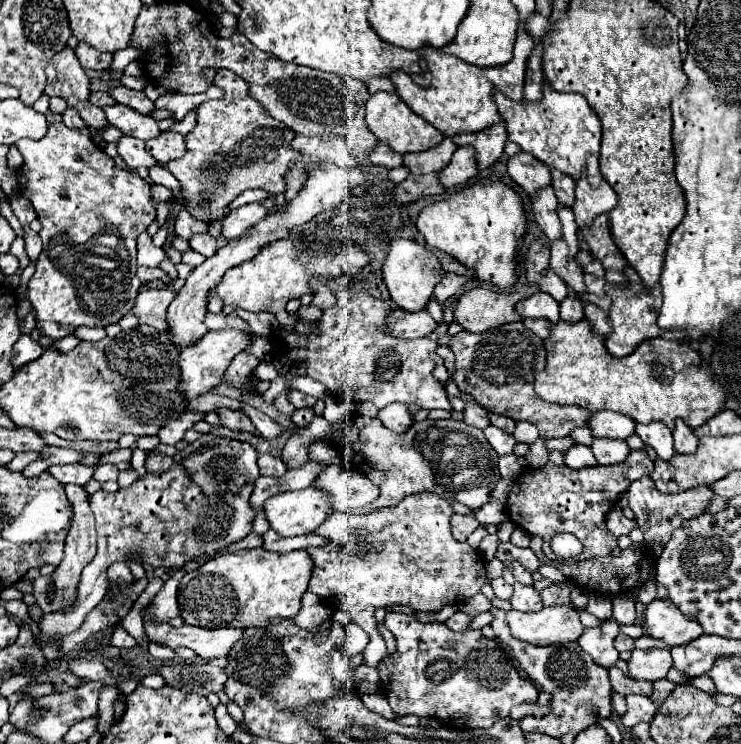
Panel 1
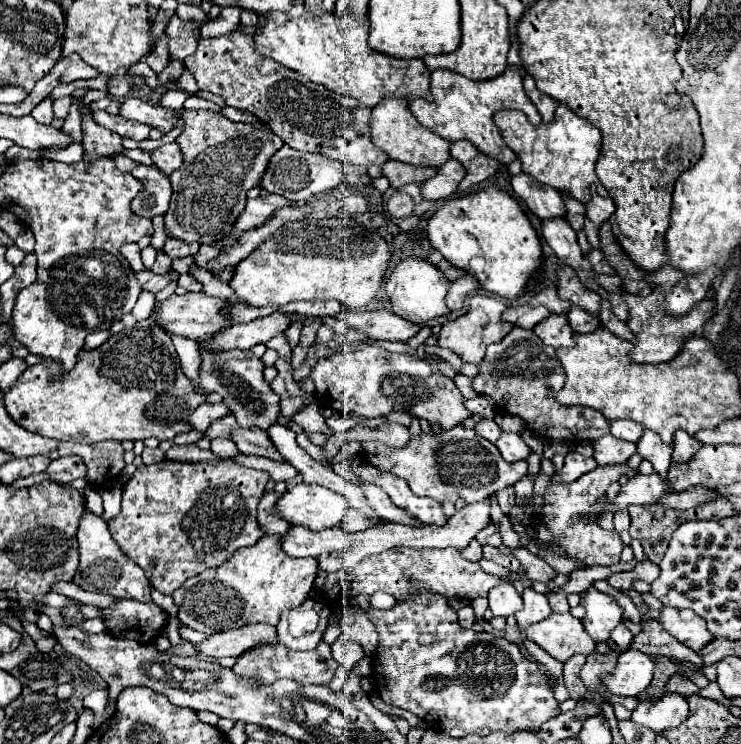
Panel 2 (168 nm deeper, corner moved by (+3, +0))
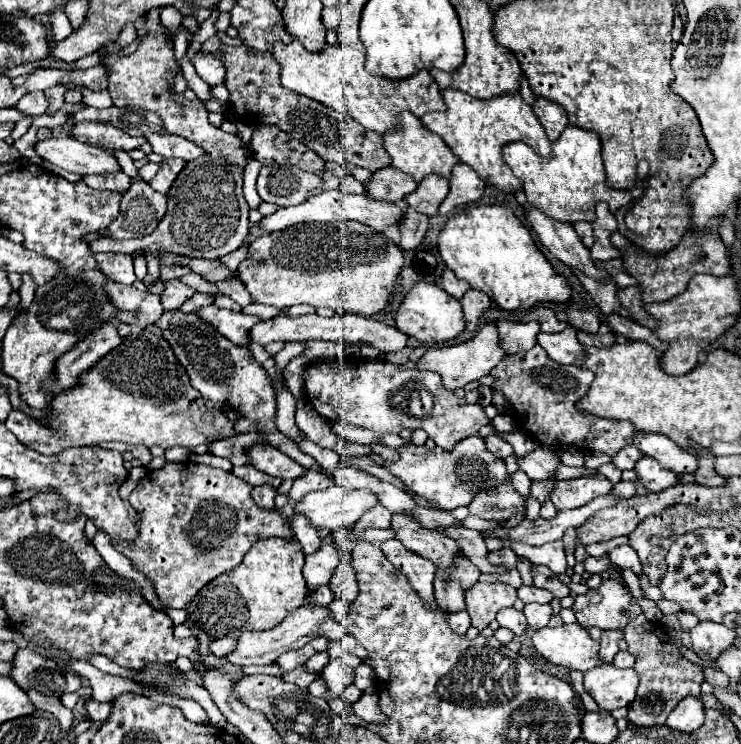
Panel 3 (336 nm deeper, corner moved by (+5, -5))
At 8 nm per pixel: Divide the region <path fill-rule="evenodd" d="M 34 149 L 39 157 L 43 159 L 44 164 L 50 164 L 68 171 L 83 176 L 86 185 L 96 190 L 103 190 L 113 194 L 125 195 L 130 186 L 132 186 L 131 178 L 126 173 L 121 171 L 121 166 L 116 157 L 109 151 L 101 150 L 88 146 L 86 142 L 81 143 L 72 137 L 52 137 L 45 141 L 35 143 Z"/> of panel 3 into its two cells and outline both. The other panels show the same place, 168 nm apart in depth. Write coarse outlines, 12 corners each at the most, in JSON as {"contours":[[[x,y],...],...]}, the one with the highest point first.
{"contours":[[[72,137],[35,143],[44,164],[82,176],[121,172],[109,151]],[[122,171],[83,176],[93,189],[125,195],[131,178]]]}

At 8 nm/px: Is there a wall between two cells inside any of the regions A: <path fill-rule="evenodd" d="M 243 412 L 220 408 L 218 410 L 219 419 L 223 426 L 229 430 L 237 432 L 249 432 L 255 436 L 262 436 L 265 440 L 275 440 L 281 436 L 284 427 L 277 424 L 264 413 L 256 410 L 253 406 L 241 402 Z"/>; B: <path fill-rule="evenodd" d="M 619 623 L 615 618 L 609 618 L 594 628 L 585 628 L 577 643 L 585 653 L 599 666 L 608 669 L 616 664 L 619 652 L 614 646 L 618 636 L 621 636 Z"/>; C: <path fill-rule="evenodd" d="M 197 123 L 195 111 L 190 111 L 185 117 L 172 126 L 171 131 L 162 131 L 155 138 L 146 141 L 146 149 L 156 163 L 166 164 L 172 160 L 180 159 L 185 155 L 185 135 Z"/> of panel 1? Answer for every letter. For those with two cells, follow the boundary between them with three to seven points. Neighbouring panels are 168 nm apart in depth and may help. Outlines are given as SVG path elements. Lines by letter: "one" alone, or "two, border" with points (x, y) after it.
A: two, border (243, 410), (251, 422), (260, 434)
B: one
C: one

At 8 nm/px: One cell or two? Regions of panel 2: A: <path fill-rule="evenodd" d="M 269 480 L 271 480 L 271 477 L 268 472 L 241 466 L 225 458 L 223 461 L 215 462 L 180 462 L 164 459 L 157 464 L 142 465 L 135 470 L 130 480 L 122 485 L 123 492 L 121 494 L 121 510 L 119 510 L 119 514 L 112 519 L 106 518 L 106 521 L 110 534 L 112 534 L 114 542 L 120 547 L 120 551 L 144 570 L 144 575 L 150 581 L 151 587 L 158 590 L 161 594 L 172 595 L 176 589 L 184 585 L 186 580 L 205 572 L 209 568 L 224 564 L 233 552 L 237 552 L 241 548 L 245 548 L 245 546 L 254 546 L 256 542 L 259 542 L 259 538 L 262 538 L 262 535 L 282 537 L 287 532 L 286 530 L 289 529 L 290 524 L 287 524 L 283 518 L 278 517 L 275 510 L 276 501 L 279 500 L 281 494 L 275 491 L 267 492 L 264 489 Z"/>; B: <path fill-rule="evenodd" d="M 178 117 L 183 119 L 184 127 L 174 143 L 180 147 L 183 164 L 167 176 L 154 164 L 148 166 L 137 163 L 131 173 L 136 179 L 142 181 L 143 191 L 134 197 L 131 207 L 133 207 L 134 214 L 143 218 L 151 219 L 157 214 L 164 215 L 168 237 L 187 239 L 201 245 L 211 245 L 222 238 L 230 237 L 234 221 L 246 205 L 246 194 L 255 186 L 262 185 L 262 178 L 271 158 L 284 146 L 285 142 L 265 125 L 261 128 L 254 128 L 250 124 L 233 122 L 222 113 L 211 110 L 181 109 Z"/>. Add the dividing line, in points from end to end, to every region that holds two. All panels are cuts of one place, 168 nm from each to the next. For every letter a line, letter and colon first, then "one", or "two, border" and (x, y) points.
A: two, border (265, 491), (258, 500), (256, 509), (257, 525), (263, 534)
B: two, border (168, 176), (171, 194), (164, 215)

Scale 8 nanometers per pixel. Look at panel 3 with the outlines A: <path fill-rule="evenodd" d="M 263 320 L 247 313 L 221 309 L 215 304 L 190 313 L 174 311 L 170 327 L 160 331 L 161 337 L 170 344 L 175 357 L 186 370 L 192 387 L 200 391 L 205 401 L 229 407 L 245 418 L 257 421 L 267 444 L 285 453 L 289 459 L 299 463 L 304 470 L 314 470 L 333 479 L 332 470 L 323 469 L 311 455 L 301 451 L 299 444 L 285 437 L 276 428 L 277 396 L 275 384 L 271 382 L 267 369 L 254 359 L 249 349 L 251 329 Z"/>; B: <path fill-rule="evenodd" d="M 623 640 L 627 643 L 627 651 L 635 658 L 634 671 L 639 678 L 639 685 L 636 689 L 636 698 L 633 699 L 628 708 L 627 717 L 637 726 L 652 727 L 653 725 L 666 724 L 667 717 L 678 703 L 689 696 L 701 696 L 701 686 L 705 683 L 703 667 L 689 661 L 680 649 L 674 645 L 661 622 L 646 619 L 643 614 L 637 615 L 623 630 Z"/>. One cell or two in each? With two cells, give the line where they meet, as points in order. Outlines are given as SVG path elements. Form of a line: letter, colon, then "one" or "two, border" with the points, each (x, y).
A: two, border (197, 312), (200, 317), (209, 322), (230, 341), (240, 346), (248, 346)
B: one

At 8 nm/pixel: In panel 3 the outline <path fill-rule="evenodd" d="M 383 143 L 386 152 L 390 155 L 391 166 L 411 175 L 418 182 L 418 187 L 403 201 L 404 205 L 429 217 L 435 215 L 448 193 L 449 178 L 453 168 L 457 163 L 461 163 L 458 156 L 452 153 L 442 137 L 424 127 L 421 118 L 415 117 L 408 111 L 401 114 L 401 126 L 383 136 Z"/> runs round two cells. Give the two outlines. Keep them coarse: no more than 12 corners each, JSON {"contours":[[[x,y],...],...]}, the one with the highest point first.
{"contours":[[[404,111],[383,136],[391,166],[416,182],[461,163],[442,137]],[[431,174],[403,203],[431,217],[438,212],[449,178]]]}

